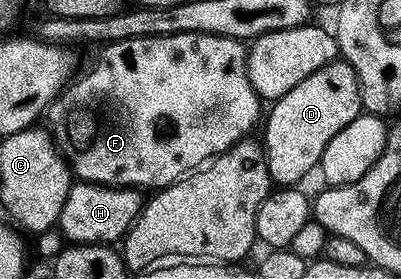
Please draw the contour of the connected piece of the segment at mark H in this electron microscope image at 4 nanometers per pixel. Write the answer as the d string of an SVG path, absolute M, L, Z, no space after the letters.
M87 182L73 183L66 198L66 206L62 206L59 231L67 239L69 236L69 241L78 244L102 244L119 241L128 235L128 229L135 224L137 216L140 215L142 209L140 196L141 193L135 188L118 188Z

